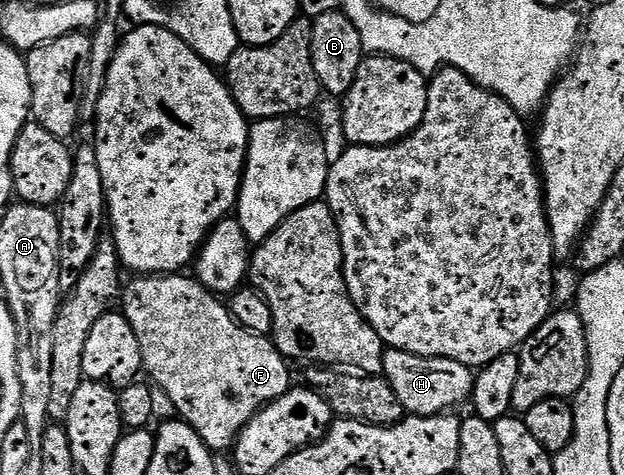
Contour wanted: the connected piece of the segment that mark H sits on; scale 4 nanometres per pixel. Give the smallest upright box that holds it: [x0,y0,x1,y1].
[382,350,475,415]

